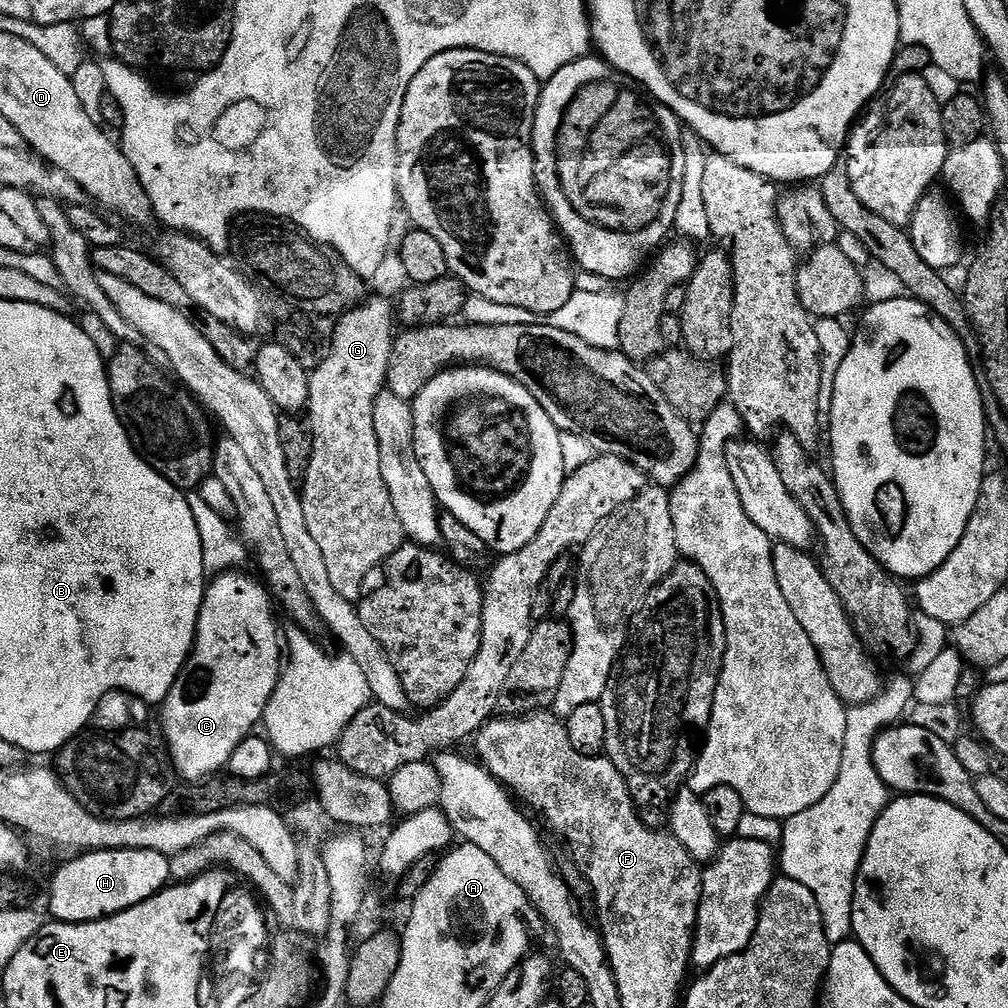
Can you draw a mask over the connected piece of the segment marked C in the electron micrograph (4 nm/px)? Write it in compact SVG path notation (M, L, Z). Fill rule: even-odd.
M244 570L223 572L205 587L196 627L196 643L192 645L192 652L162 705L162 735L168 745L168 754L172 757L172 766L181 781L207 780L227 769L230 754L234 754L238 742L253 735L263 721L266 706L280 680L282 628L280 632L276 625L278 608L271 591L255 575L247 576L246 573Z

